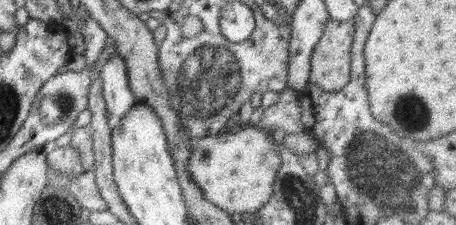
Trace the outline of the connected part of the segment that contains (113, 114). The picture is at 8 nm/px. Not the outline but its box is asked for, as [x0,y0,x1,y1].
[99,56,136,128]

